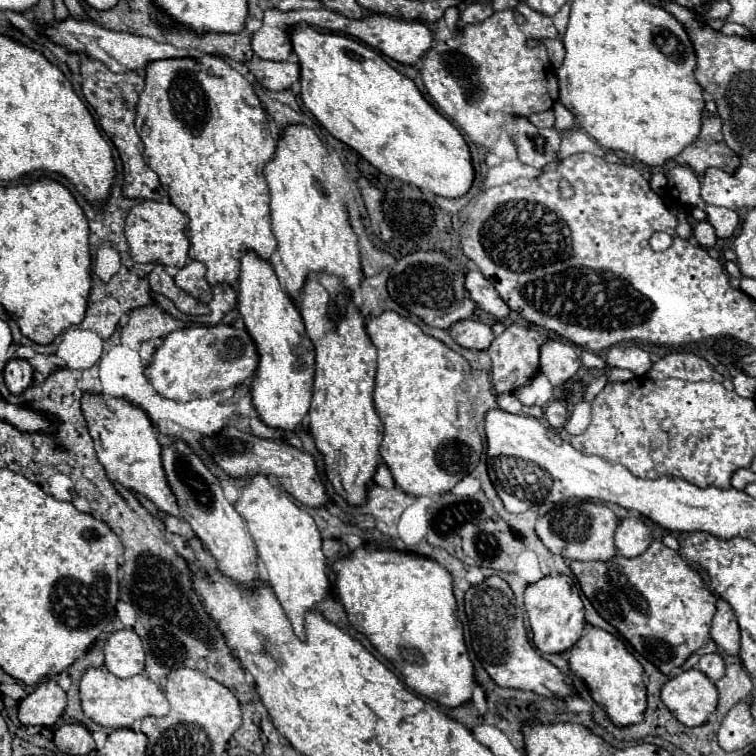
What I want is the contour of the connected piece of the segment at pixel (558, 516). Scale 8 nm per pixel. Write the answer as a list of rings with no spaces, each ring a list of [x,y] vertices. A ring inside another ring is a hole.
[[[571,499],[555,505],[549,513],[541,515],[537,519],[535,531],[537,537],[543,541],[543,545],[555,555],[561,555],[565,559],[575,559],[575,561],[609,561],[615,555],[613,535],[617,525],[619,519],[609,507],[601,503]]]

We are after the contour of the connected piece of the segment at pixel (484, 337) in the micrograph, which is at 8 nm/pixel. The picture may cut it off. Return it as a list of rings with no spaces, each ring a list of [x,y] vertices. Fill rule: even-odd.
[[[475,319],[457,321],[449,329],[449,333],[451,333],[451,337],[455,339],[457,345],[461,345],[465,349],[473,349],[473,351],[487,349],[491,345],[491,341],[495,339],[491,327],[481,323],[481,321],[475,321]]]

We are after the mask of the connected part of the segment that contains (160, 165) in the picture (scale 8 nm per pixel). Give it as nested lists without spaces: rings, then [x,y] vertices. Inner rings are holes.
[[[223,57],[153,61],[145,69],[145,89],[139,95],[135,127],[145,145],[145,163],[159,175],[171,203],[189,217],[185,229],[185,237],[191,243],[189,257],[207,267],[207,283],[235,285],[241,273],[241,257],[247,251],[255,251],[269,261],[277,249],[277,239],[271,231],[269,187],[263,169],[273,159],[277,141],[271,137],[265,109],[251,83]]]

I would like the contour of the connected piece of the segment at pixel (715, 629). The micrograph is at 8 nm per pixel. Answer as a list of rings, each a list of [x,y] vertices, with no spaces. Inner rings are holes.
[[[717,599],[717,613],[711,623],[711,639],[727,655],[739,653],[739,625],[731,613],[731,607],[723,599]]]

